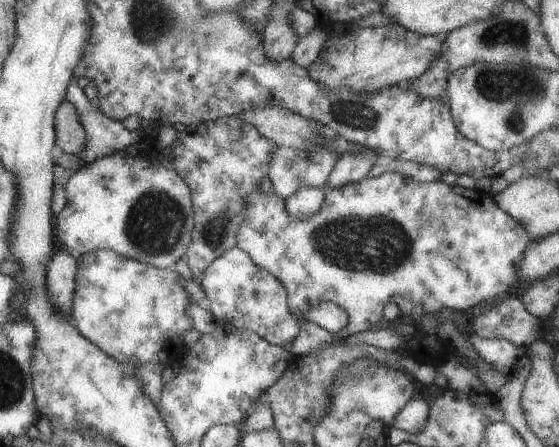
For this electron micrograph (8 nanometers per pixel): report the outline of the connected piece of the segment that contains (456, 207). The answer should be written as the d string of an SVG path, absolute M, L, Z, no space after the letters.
M385 172L376 178L364 177L358 182L353 182L337 189L326 189L325 201L322 208L313 214L310 218L301 221L289 215L285 209L285 200L278 196L275 192L264 193L260 188L258 191L250 193L245 199L245 207L243 221L237 234L237 247L251 256L256 266L268 271L273 277L276 277L287 290L287 306L292 313L306 315L312 307L317 307L323 300L336 302L340 308L348 314L348 322L339 332L329 332L328 330L316 325L312 321L306 320L300 323L299 331L288 345L289 353L295 356L304 356L308 352L320 349L322 346L332 345L336 342L342 342L346 336L354 334L354 332L364 332L368 328L374 328L376 324L380 324L378 320L383 318L382 310L386 304L395 302L399 305L401 316L419 317L428 313L438 313L445 308L452 308L454 312L468 312L474 308L476 304L482 300L494 298L498 294L506 291L514 285L517 278L517 270L519 269L519 260L523 257L524 251L527 250L531 243L529 232L514 217L506 214L498 208L495 197L490 192L481 192L476 189L465 189L459 185L448 185L447 183L437 179L435 181L416 181L412 177L406 177L403 174L395 172Z

